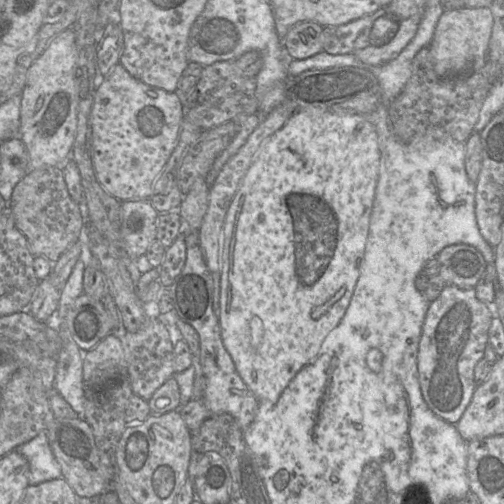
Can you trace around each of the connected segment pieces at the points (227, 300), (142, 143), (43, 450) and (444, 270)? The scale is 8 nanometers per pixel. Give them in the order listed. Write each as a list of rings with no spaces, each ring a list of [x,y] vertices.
[[[321,109],[296,110],[279,130],[261,143],[254,154],[227,210],[223,226],[218,320],[222,342],[237,373],[259,401],[276,402],[294,377],[317,357],[325,338],[344,316],[361,273],[378,182],[379,161],[378,138],[368,115],[335,114]]]
[[[120,63],[113,66],[96,90],[90,113],[92,163],[103,189],[120,202],[150,200],[153,182],[178,143],[183,117],[184,107],[176,92],[167,92],[137,80]]]
[[[46,431],[19,445],[14,451],[23,455],[29,463],[29,485],[62,477],[61,466],[54,457]]]
[[[468,244],[446,246],[435,257],[439,260],[439,275],[445,284],[461,289],[475,288],[487,268],[482,253]]]

